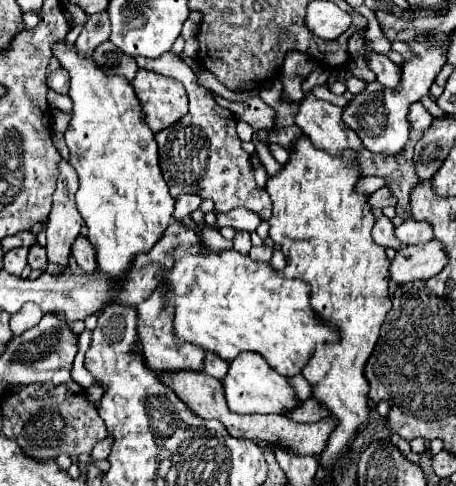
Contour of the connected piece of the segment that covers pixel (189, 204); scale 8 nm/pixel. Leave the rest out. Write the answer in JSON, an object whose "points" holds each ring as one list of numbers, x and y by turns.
{"points":[[187,194,187,196,179,196,175,200,175,210,173,210,173,218,175,220,183,220,187,218,193,210,197,210,201,204,201,198,199,196,193,196,193,194]]}

